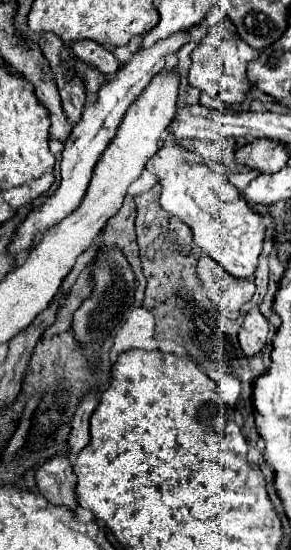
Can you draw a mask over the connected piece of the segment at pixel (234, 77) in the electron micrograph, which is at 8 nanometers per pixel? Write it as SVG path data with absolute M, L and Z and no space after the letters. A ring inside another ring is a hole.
M223 19L223 23L209 29L205 39L193 49L191 53L191 69L187 75L187 81L191 87L197 87L199 91L211 95L213 99L219 99L225 105L243 103L249 89L253 87L247 79L247 65L259 57L259 51L249 47L243 39L239 39L235 25L229 19Z

